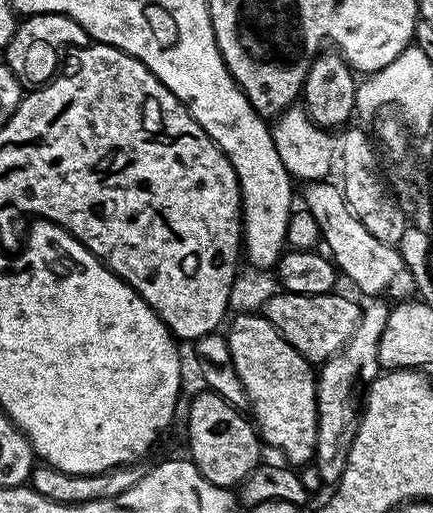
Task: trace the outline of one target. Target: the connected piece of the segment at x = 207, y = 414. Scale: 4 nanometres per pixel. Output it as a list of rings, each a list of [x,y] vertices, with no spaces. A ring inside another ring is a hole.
[[[201,390],[189,404],[188,455],[194,466],[203,474],[203,478],[224,488],[240,485],[241,481],[247,478],[247,474],[254,472],[263,460],[263,444],[259,433],[247,416],[245,421],[245,416],[246,413],[242,409],[208,390]]]

